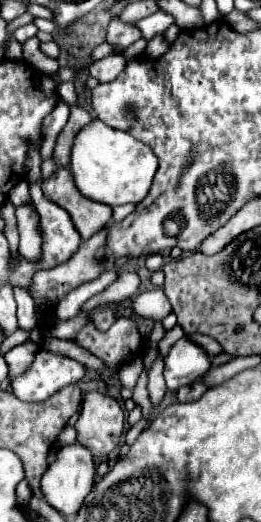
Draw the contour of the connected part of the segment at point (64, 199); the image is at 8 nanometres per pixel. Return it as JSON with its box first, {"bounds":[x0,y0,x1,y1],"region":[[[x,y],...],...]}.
{"bounds":[44,167,112,239],"region":[[[58,167],[54,175],[48,181],[44,181],[44,197],[70,213],[82,239],[92,237],[112,219],[110,205],[82,197],[74,185],[74,179],[70,177],[70,171],[62,167]]]}

